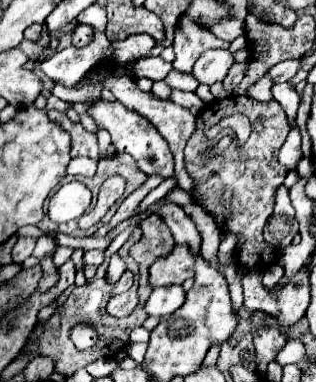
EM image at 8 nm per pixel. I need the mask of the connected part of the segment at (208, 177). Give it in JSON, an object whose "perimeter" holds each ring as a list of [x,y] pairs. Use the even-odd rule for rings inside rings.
{"perimeter":[[[233,95],[221,101],[213,101],[203,109],[203,113],[197,117],[197,131],[185,147],[185,169],[195,183],[195,191],[203,201],[207,213],[213,215],[213,219],[217,221],[217,225],[239,235],[237,255],[239,259],[243,257],[243,269],[247,271],[263,267],[263,253],[269,247],[263,239],[263,227],[273,213],[275,189],[283,183],[287,175],[287,169],[277,161],[277,153],[285,143],[287,133],[287,117],[277,101],[257,103],[255,99]],[[233,113],[245,113],[251,119],[253,131],[249,139],[241,147],[229,147],[219,157],[201,157],[203,131]]]}

